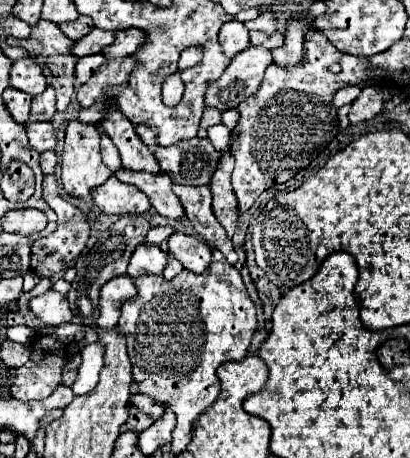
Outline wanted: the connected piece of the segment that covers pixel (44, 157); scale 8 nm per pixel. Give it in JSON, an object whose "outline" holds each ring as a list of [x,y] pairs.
{"outline":[[[55,151],[41,153],[41,169],[43,169],[43,173],[55,173],[55,163],[57,163]]]}

